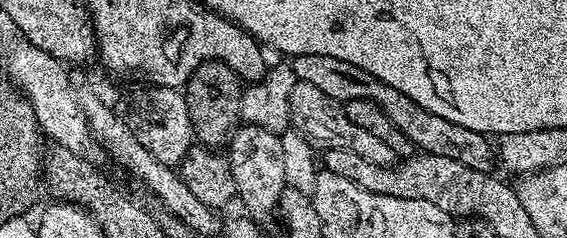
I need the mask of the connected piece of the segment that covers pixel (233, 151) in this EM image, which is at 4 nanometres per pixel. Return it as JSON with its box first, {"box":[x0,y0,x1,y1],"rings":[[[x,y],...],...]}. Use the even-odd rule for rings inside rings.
{"box":[226,125,286,221],"rings":[[[241,125],[232,134],[226,147],[226,158],[236,186],[238,199],[244,202],[247,218],[253,221],[268,219],[277,214],[280,194],[286,186],[286,169],[282,169],[281,136],[251,125]]]}

